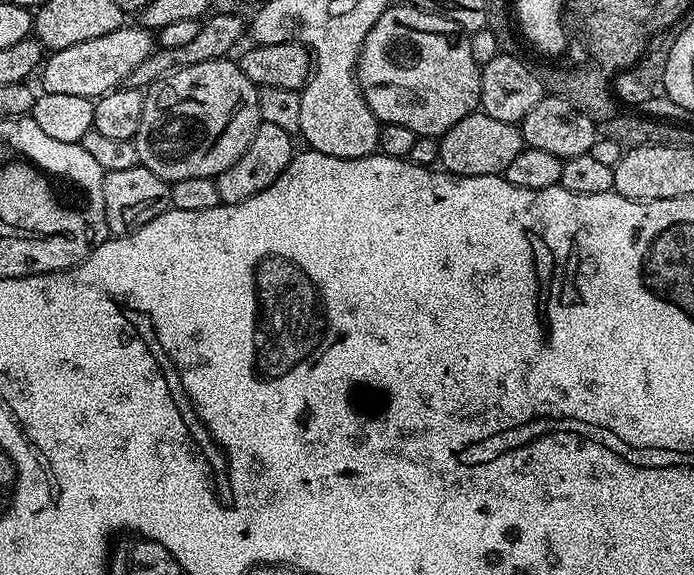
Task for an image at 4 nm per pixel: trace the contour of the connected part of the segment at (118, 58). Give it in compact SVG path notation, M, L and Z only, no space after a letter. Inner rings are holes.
M125 26L102 38L90 38L90 42L78 42L78 46L66 46L52 52L43 61L39 73L43 91L50 94L78 94L99 98L123 85L124 80L154 50L154 36L149 29L139 26Z

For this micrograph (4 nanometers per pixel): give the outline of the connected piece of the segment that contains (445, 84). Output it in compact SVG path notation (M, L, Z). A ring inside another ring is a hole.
M411 3L408 4L400 4L397 8L396 5L390 6L380 15L378 22L374 22L374 26L370 26L370 34L366 34L366 42L362 42L362 50L356 63L356 81L360 83L360 92L366 98L366 106L370 106L370 110L375 114L381 125L397 124L398 126L406 126L409 130L414 130L417 136L439 138L443 136L446 130L450 130L450 126L462 122L462 118L466 118L470 113L480 108L481 65L476 64L474 54L470 54L470 42L464 29L458 27L454 22L450 22L444 16L427 12L413 6Z

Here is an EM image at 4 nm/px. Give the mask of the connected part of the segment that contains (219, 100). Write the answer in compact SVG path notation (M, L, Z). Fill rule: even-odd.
M235 59L198 62L194 66L179 68L177 72L163 76L144 92L142 122L138 126L134 143L140 164L158 174L158 178L169 182L182 178L215 178L234 166L234 162L238 162L246 146L250 146L261 123L260 93L256 85L250 82L250 78L242 74Z

